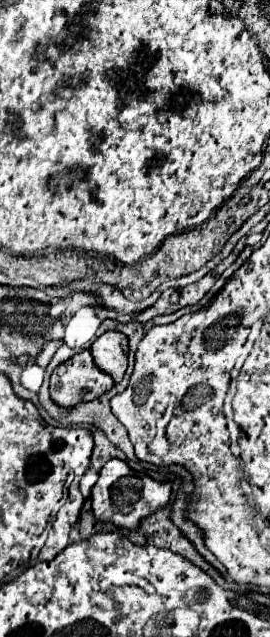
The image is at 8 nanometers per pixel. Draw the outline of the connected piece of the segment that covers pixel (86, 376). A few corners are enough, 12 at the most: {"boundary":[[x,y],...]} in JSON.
{"boundary":[[84,349],[54,369],[50,399],[74,407],[98,399],[112,379]]}

